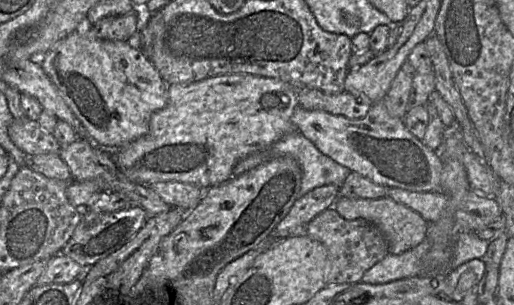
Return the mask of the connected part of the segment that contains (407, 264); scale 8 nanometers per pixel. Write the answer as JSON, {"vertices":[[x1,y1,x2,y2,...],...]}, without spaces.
{"vertices":[[425,238,419,245,402,254,387,254,364,273,360,282,384,284,403,278,420,276,424,271,423,258,429,247,429,241]]}

